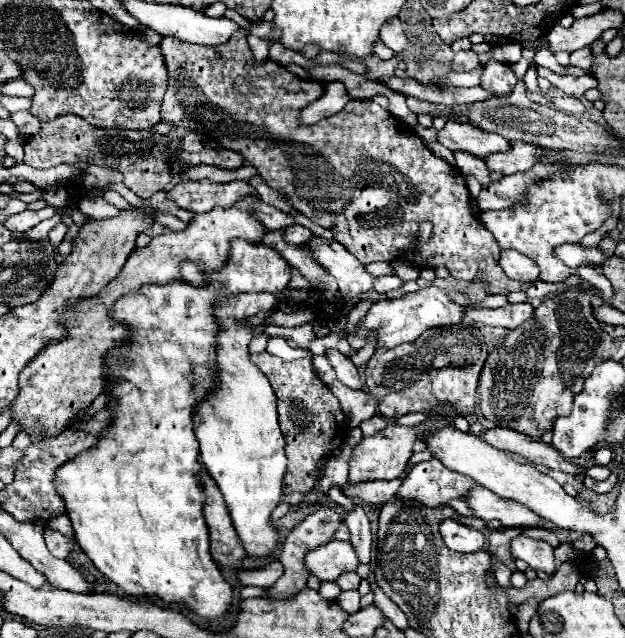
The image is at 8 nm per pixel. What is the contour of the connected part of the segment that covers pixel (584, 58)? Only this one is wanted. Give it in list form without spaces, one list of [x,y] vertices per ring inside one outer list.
[[[584,46],[584,48],[570,54],[570,66],[580,66],[582,70],[590,70],[592,62],[594,62],[592,46]]]

